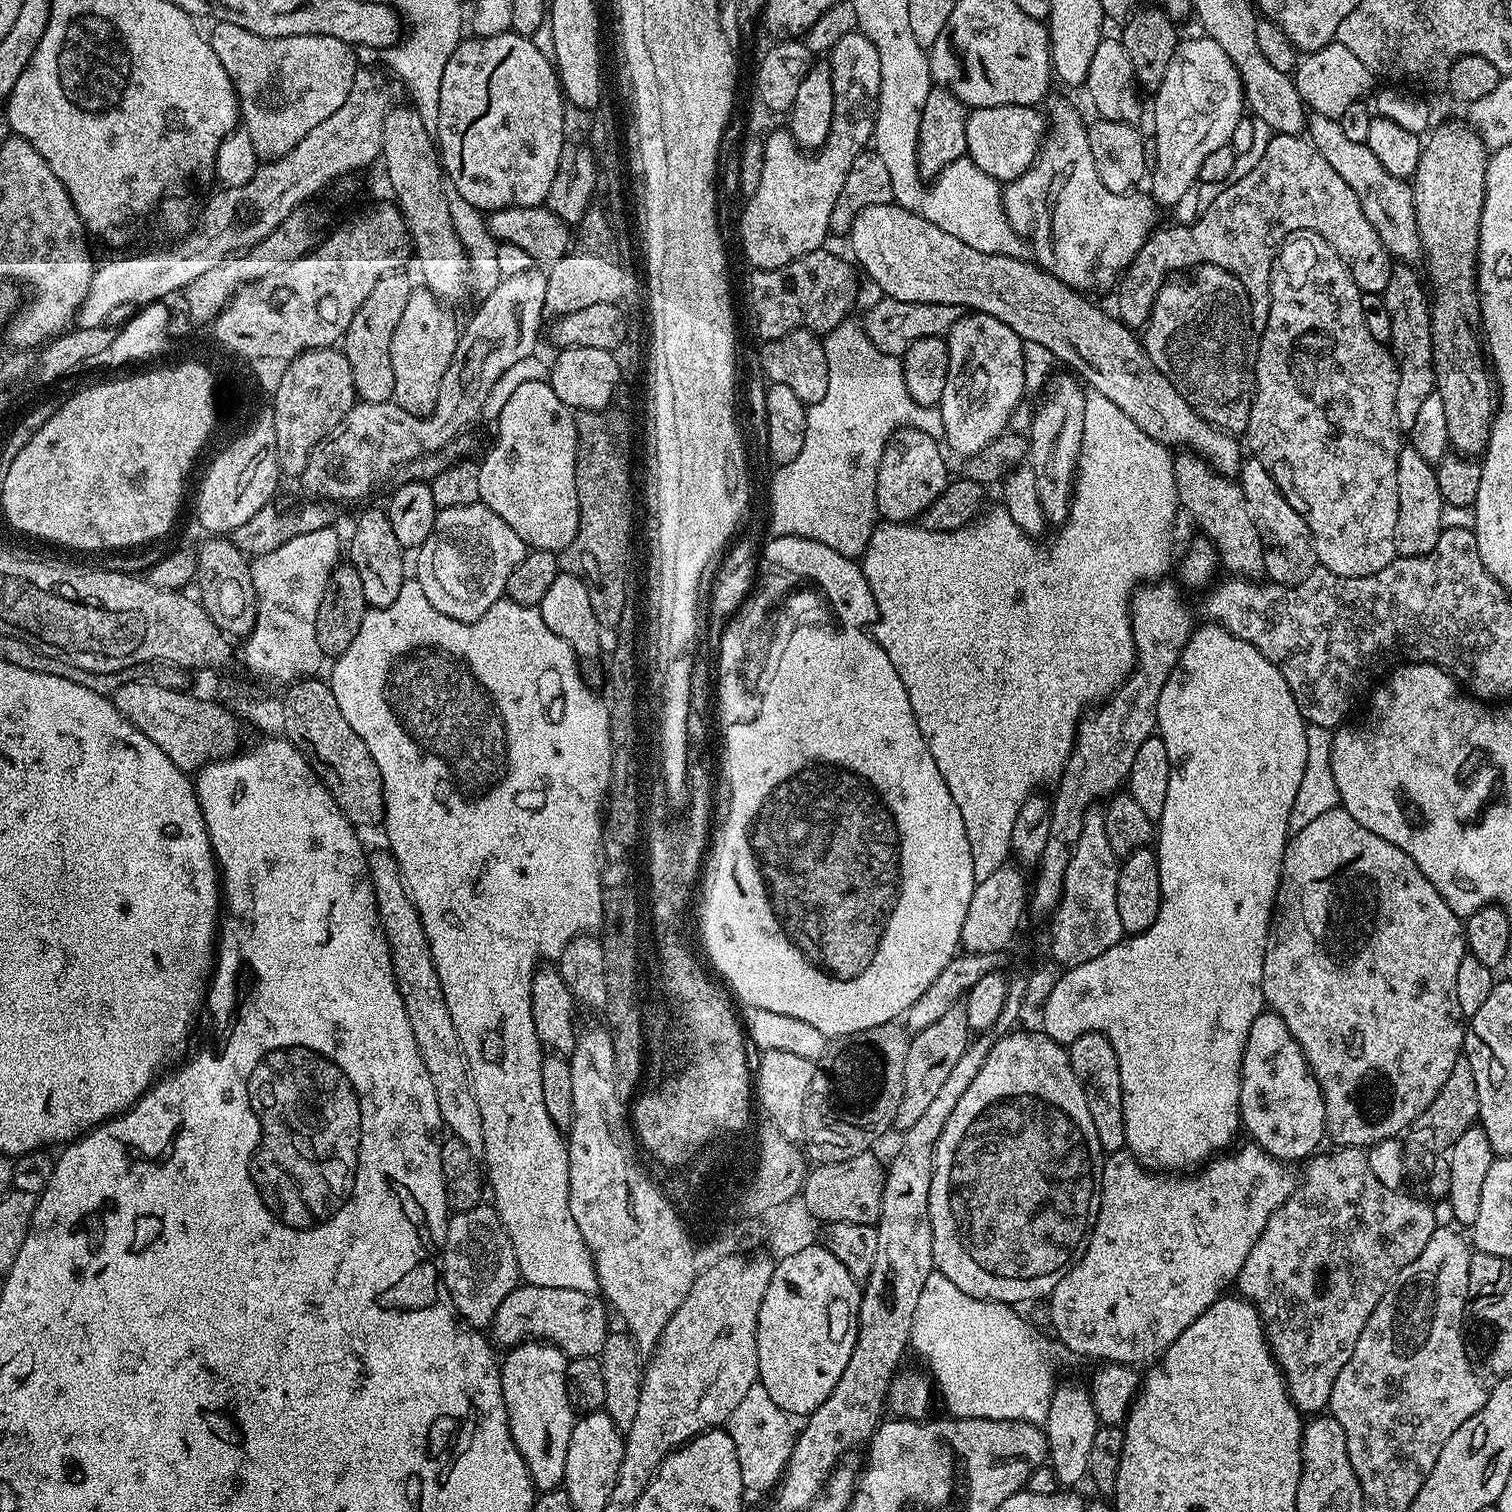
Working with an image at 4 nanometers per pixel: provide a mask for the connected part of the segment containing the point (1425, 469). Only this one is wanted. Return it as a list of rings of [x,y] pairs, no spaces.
[[[1411,446],[1400,449],[1398,458],[1398,526],[1396,551],[1401,556],[1425,556],[1434,550],[1441,529],[1444,499],[1438,490],[1438,478],[1433,465],[1427,464]]]

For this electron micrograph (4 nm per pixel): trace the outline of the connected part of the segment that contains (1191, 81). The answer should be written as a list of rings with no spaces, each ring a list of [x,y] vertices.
[[[1197,34],[1193,40],[1181,39],[1177,43],[1174,58],[1166,66],[1166,78],[1162,78],[1154,96],[1156,165],[1150,168],[1150,196],[1157,205],[1176,204],[1197,187],[1206,154],[1214,154],[1214,150],[1232,143],[1234,126],[1246,112],[1244,87],[1226,50],[1209,36]]]

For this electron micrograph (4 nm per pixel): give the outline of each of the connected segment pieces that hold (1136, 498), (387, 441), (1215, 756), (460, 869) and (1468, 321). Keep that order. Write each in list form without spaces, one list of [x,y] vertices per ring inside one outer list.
[[[1089,391],[1084,401],[1086,422],[1082,426],[1082,450],[1080,462],[1076,465],[1072,509],[1068,511],[1067,520],[1059,525],[1057,532],[1060,533],[1057,534],[1056,541],[1049,546],[1048,552],[1039,548],[1036,545],[1039,543],[1034,542],[1033,537],[1027,536],[1014,524],[1014,518],[1010,518],[1003,506],[996,506],[992,509],[989,507],[965,528],[953,532],[931,532],[911,523],[877,523],[862,557],[864,577],[876,603],[878,619],[874,625],[874,638],[880,643],[882,650],[886,650],[890,662],[894,662],[894,670],[898,670],[898,678],[902,678],[902,686],[906,686],[906,694],[910,698],[918,730],[922,730],[922,738],[950,790],[950,798],[954,798],[958,811],[962,813],[962,826],[966,826],[966,842],[970,842],[970,858],[974,858],[974,878],[978,882],[990,878],[990,874],[994,874],[994,870],[1001,868],[1009,859],[1010,830],[1026,798],[1043,789],[1040,788],[1043,784],[1051,785],[1059,781],[1076,742],[1076,725],[1089,711],[1088,704],[1103,704],[1131,675],[1136,666],[1136,647],[1132,637],[1130,615],[1132,593],[1149,582],[1167,577],[1164,575],[1167,574],[1168,567],[1171,564],[1173,567],[1174,564],[1172,519],[1175,518],[1176,512],[1178,513],[1178,501],[1172,469],[1173,453],[1165,445],[1138,430],[1138,426],[1134,426],[1134,422],[1130,422],[1130,418],[1126,418],[1126,414],[1122,414],[1122,410],[1114,406],[1114,402],[1110,402],[1110,398],[1102,398],[1102,394]]]
[[[538,268],[523,271],[522,274],[514,274],[503,277],[498,286],[489,291],[482,299],[476,314],[461,329],[459,342],[454,350],[454,358],[442,378],[442,386],[438,394],[436,409],[428,416],[415,416],[406,410],[402,410],[394,402],[386,404],[366,404],[357,402],[338,422],[338,426],[331,432],[323,444],[318,445],[310,454],[310,462],[306,462],[306,470],[298,477],[309,497],[323,498],[328,502],[336,500],[360,500],[368,496],[392,471],[396,464],[403,466],[419,456],[439,453],[453,443],[475,420],[479,421],[483,414],[483,403],[490,390],[494,390],[495,384],[508,368],[521,363],[526,357],[537,353],[536,346],[539,336],[542,336],[542,316],[546,314],[546,282],[547,275]]]
[[[1215,622],[1205,625],[1205,628],[1197,627],[1193,631],[1182,650],[1180,661],[1162,686],[1162,694],[1158,694],[1156,726],[1170,758],[1170,786],[1166,786],[1166,807],[1158,821],[1158,839],[1154,844],[1162,882],[1158,918],[1154,918],[1154,926],[1110,946],[1106,954],[1098,954],[1098,958],[1082,962],[1082,966],[1067,969],[1042,1005],[1042,1031],[1054,1042],[1067,1046],[1082,1034],[1097,1032],[1107,1038],[1110,1046],[1114,1046],[1124,1091],[1127,1151],[1131,1152],[1138,1163],[1157,1174],[1180,1174],[1185,1170],[1199,1169],[1217,1154],[1231,1149],[1237,1143],[1236,1135],[1241,1135],[1240,1071],[1244,1047],[1250,1034],[1250,1026],[1254,1026],[1254,1018],[1258,1018],[1266,1008],[1262,990],[1264,951],[1268,930],[1272,926],[1272,913],[1276,907],[1276,891],[1280,888],[1284,852],[1290,839],[1290,810],[1294,810],[1298,786],[1302,786],[1302,778],[1308,770],[1309,725],[1302,718],[1298,702],[1294,702],[1292,687],[1286,682],[1284,675],[1257,648],[1250,646],[1250,642],[1242,642],[1238,637],[1231,636]]]
[[[415,578],[405,579],[402,590],[398,590],[398,598],[394,598],[394,602],[390,602],[390,606],[385,608],[369,607],[362,618],[362,626],[359,628],[357,636],[354,637],[354,642],[350,642],[350,650],[346,650],[341,656],[335,657],[333,664],[336,665],[332,668],[330,683],[334,698],[338,698],[338,710],[342,710],[342,718],[346,718],[346,722],[350,722],[354,734],[358,734],[362,738],[362,742],[366,742],[366,750],[370,750],[384,783],[384,819],[382,828],[388,831],[386,848],[398,862],[400,872],[404,876],[404,885],[408,887],[408,897],[411,898],[412,905],[418,910],[420,921],[426,930],[426,938],[430,942],[430,954],[434,958],[434,970],[438,974],[438,982],[442,986],[442,994],[446,998],[450,1018],[454,1018],[454,1030],[458,1034],[464,1057],[468,1063],[468,1074],[472,1078],[474,1098],[478,1098],[478,1110],[482,1110],[482,1138],[484,1139],[482,1164],[486,1169],[486,1184],[490,1189],[490,1196],[496,1199],[494,1201],[496,1213],[500,1215],[502,1226],[514,1246],[514,1254],[518,1258],[518,1266],[520,1267],[520,1275],[527,1283],[534,1286],[554,1286],[562,1290],[582,1290],[583,1292],[595,1293],[598,1287],[592,1255],[584,1245],[582,1234],[579,1233],[578,1226],[575,1225],[568,1205],[570,1202],[568,1146],[565,1137],[560,1137],[563,1136],[561,1129],[557,1128],[556,1123],[550,1118],[550,1114],[546,1112],[546,1102],[542,1100],[542,1070],[540,1069],[542,1045],[536,1036],[534,1018],[532,1017],[532,976],[541,962],[559,961],[562,950],[566,950],[566,946],[573,938],[595,933],[603,922],[603,898],[606,887],[602,879],[601,823],[602,813],[605,811],[608,798],[608,785],[611,782],[611,722],[609,720],[609,709],[606,707],[605,701],[603,704],[590,689],[584,688],[584,680],[580,677],[582,664],[577,657],[576,651],[565,640],[558,638],[558,634],[551,632],[546,626],[546,622],[542,622],[539,607],[531,604],[518,604],[513,600],[501,598],[498,602],[494,602],[494,606],[490,606],[490,610],[486,610],[486,614],[482,618],[472,620],[467,624],[434,610],[434,606],[430,606],[430,598],[426,598],[426,594],[422,594],[422,586]]]
[[[1448,124],[1445,128],[1433,127],[1431,129],[1432,141],[1429,144],[1427,141],[1423,145],[1418,158],[1416,175],[1412,177],[1410,185],[1417,216],[1418,234],[1421,236],[1423,259],[1426,262],[1428,260],[1429,281],[1427,280],[1427,283],[1430,285],[1432,309],[1435,391],[1442,398],[1442,407],[1446,413],[1446,434],[1451,451],[1465,458],[1476,458],[1488,447],[1494,415],[1494,384],[1490,379],[1489,369],[1486,367],[1486,356],[1482,351],[1481,337],[1478,335],[1480,294],[1476,286],[1476,255],[1478,254],[1486,170],[1490,154],[1475,131],[1469,127],[1463,127]]]

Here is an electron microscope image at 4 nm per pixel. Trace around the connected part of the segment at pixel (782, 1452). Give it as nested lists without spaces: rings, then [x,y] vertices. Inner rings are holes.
[[[757,1382],[746,1390],[746,1398],[738,1402],[734,1414],[730,1414],[726,1430],[734,1438],[734,1450],[738,1450],[738,1470],[742,1470],[742,1486],[745,1490],[752,1488],[775,1489],[779,1485],[788,1459],[796,1445],[797,1429],[792,1429],[793,1421],[788,1413],[783,1412],[766,1394],[766,1386]]]

